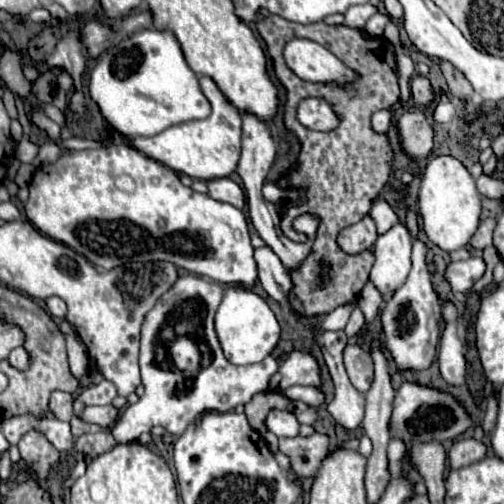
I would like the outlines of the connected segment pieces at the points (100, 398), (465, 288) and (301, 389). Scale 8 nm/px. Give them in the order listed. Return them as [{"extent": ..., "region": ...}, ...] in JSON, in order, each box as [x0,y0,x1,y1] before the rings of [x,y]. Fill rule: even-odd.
[{"extent":[75,380,115,414],"region":[[[101,380],[99,386],[89,386],[85,390],[81,390],[79,398],[75,400],[75,414],[81,414],[81,410],[85,406],[93,406],[93,404],[111,404],[111,400],[115,398],[115,386],[109,380]]]},{"extent":[447,256,485,292],"region":[[[471,256],[469,260],[451,262],[447,268],[447,280],[455,292],[469,292],[471,286],[485,274],[485,260]]]},{"extent":[285,386,325,406],"region":[[[293,386],[285,394],[291,400],[303,400],[307,406],[321,406],[325,402],[325,392],[317,386]]]}]

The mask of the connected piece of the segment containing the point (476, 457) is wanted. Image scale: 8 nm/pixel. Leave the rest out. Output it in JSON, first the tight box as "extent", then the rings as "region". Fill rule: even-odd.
{"extent":[449,438,487,468],"region":[[[461,438],[451,446],[449,462],[451,462],[451,468],[461,468],[461,466],[469,466],[483,460],[485,454],[487,454],[487,446],[481,440]]]}

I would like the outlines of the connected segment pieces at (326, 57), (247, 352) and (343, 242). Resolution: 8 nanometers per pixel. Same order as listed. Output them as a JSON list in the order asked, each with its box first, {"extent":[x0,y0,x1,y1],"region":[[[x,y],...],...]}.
[{"extent":[283,40,355,84],"region":[[[291,40],[285,46],[283,56],[287,66],[307,82],[345,84],[355,80],[355,74],[337,56],[313,40]]]},{"extent":[215,286,279,364],"region":[[[229,286],[223,292],[223,300],[215,312],[215,332],[223,346],[225,358],[231,364],[253,364],[261,362],[273,352],[279,342],[279,324],[267,302],[253,290],[243,286]]]},{"extent":[337,216,377,254],"region":[[[365,216],[359,222],[343,228],[337,236],[337,244],[345,254],[359,254],[363,250],[373,248],[375,238],[377,238],[375,222],[371,216]]]}]

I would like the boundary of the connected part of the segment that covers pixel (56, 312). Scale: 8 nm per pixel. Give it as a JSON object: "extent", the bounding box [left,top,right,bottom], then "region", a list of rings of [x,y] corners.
{"extent":[45,296,67,318],"region":[[[51,296],[51,298],[45,300],[45,304],[47,304],[47,310],[51,312],[51,316],[55,316],[55,318],[65,318],[65,314],[67,314],[67,306],[65,306],[65,302],[63,302],[61,298]]]}

